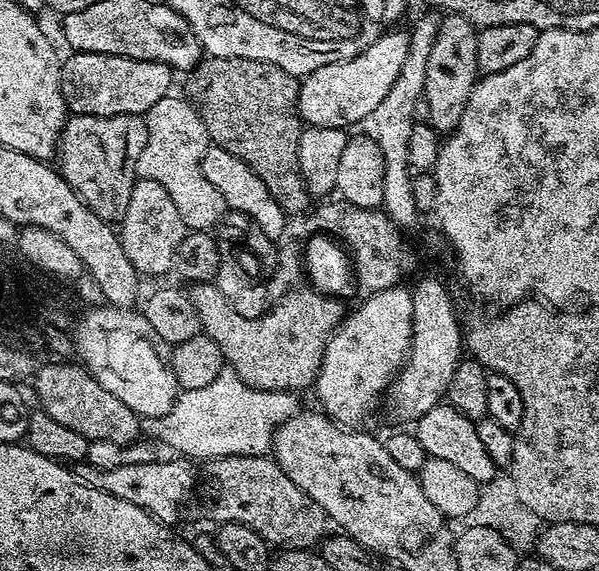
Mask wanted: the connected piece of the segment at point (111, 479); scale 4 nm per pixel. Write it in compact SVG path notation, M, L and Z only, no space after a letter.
M163 459L152 463L128 463L112 468L112 470L101 470L100 467L87 463L78 463L73 466L72 472L78 480L85 485L90 485L96 491L104 491L108 495L116 495L116 499L128 499L128 503L136 503L144 511L164 525L173 526L174 520L182 513L182 504L190 493L190 488L195 488L196 473L189 460L174 459L169 461Z

